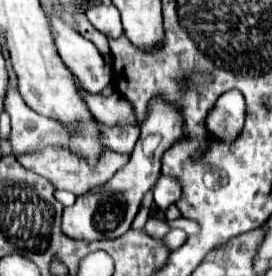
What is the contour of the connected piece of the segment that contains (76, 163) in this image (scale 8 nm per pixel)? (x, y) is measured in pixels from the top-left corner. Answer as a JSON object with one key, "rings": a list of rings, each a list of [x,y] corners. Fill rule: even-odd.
{"rings":[[[44,148],[42,152],[36,152],[36,154],[16,156],[16,160],[26,170],[30,170],[30,172],[34,172],[38,176],[44,176],[46,180],[50,180],[56,186],[56,190],[68,190],[74,196],[84,196],[92,188],[98,188],[98,186],[106,184],[116,174],[116,170],[120,170],[128,162],[128,156],[110,150],[110,152],[104,154],[104,158],[100,160],[100,166],[96,166],[96,170],[88,170],[88,164],[82,158],[72,156],[72,152],[68,148]]]}

